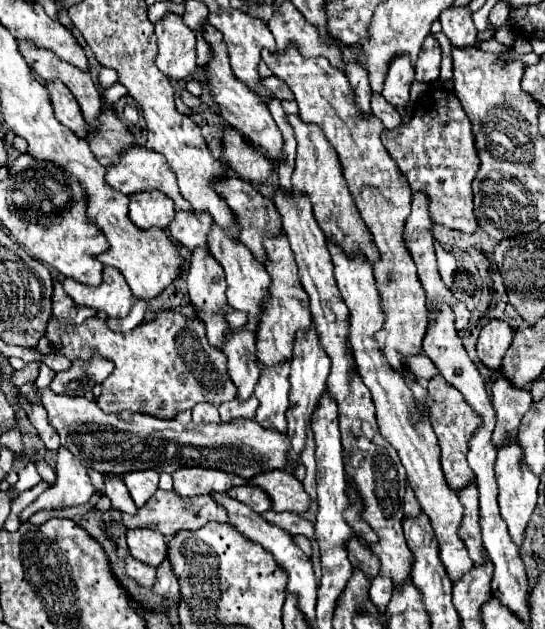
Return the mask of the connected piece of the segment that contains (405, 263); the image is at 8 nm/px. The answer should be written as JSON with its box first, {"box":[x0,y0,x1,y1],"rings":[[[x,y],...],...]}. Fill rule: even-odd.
{"box":[262,44,428,372],"rings":[[[288,44],[282,52],[262,50],[262,60],[294,92],[296,102],[300,106],[300,118],[304,122],[318,124],[340,156],[342,172],[348,182],[350,194],[360,210],[362,220],[374,236],[374,244],[380,250],[380,262],[374,268],[374,276],[382,296],[386,320],[382,330],[378,332],[378,340],[382,340],[382,350],[390,366],[402,372],[404,356],[422,352],[422,340],[426,336],[428,326],[428,312],[424,306],[424,290],[416,280],[416,266],[412,264],[412,258],[404,248],[404,240],[400,240],[412,194],[408,182],[404,180],[404,176],[400,176],[398,166],[380,142],[380,132],[384,130],[384,126],[376,116],[368,116],[368,120],[364,120],[364,116],[356,116],[352,100],[344,96],[344,92],[348,92],[348,80],[344,72],[330,64],[328,58],[304,58],[296,44]]]}

